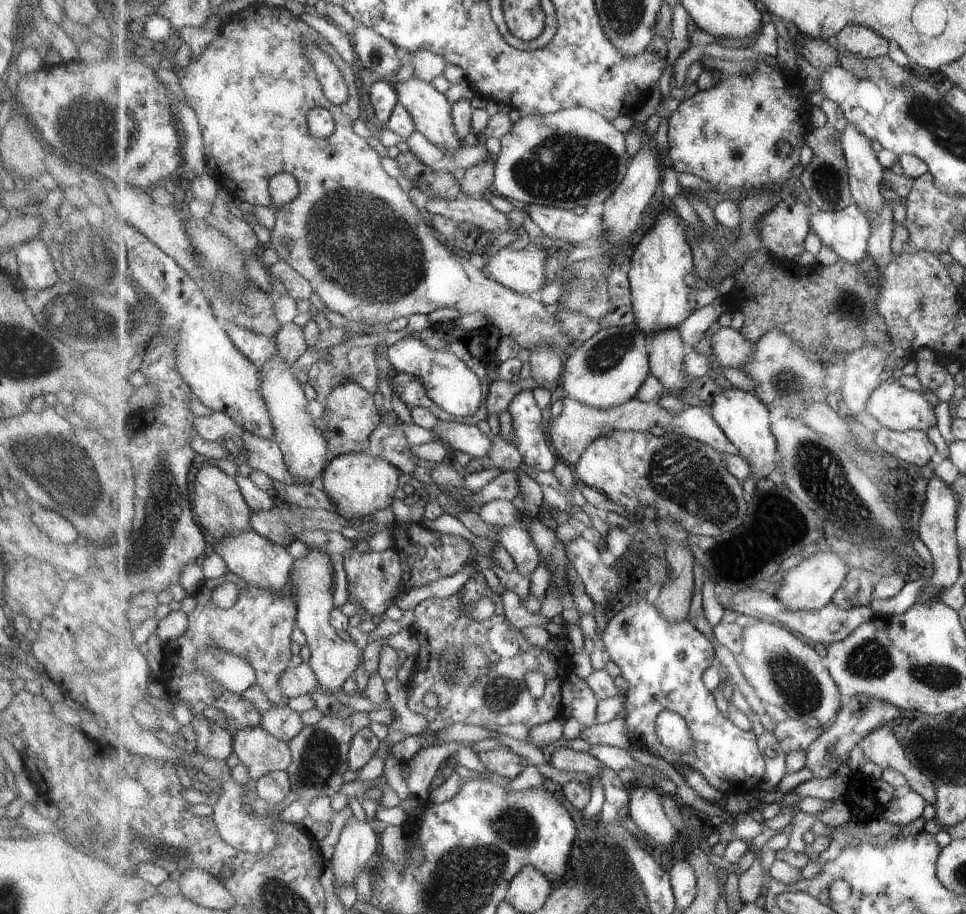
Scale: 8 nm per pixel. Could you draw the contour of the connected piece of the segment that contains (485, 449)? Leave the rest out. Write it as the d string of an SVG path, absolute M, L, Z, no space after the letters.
M451 420L443 421L435 429L443 444L469 455L470 459L487 458L493 451L494 441L489 434L483 434L476 425L457 424Z

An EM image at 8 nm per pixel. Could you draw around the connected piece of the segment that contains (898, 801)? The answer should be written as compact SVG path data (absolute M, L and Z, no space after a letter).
M909 791L902 798L895 798L889 805L883 808L882 816L890 822L897 824L911 824L913 820L923 817L929 802L914 791Z

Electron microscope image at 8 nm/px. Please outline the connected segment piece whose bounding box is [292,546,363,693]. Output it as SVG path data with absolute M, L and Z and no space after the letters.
M308 547L307 556L296 560L292 576L298 589L298 618L297 628L306 637L310 648L310 666L317 676L319 685L327 693L337 693L345 682L359 668L363 661L363 652L357 648L355 642L343 640L332 626L333 613L333 566L327 552Z

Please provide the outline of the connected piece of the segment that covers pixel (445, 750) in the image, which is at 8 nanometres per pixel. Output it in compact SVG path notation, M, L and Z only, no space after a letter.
M454 743L439 747L425 747L407 760L408 775L405 782L414 801L429 800L429 794L437 784L437 774L445 764L449 763L449 759L460 746L460 743Z

